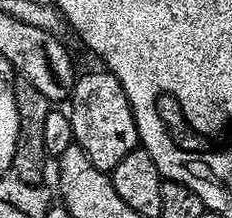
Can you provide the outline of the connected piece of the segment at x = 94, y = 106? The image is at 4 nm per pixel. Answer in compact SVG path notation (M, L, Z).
M106 70L80 75L69 97L69 115L74 143L83 147L83 153L97 166L97 170L110 174L134 148L140 147L137 126L129 98L115 75Z

